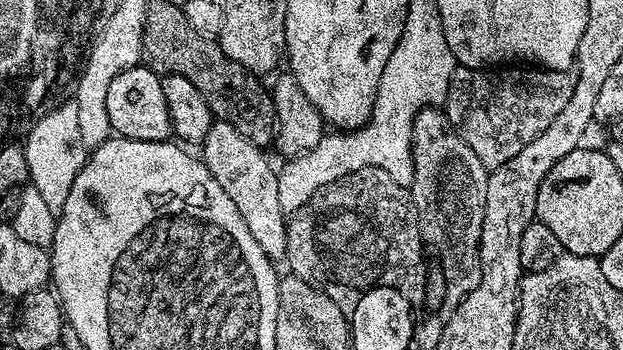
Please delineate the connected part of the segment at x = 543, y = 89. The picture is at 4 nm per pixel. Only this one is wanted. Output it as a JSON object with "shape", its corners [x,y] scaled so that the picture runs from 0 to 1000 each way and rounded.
{"shape":[[[734,186],[732,203],[726,211],[726,226],[719,243],[719,283],[709,294],[716,317],[719,346],[754,411],[761,446],[774,457],[774,469],[785,480],[795,480],[812,469],[812,457],[831,446],[857,389],[876,377],[883,366],[883,351],[902,309],[921,274],[923,220],[910,200],[876,200],[872,194],[778,194],[762,200]]]}

